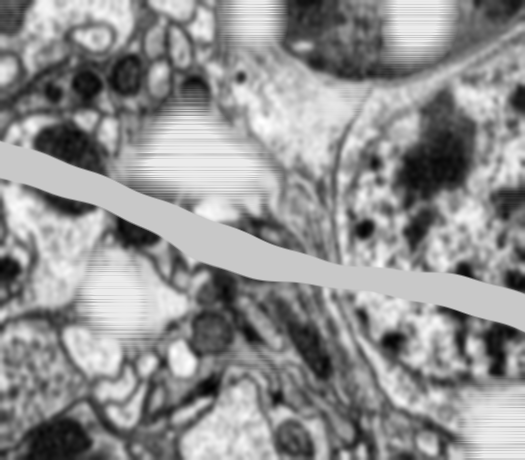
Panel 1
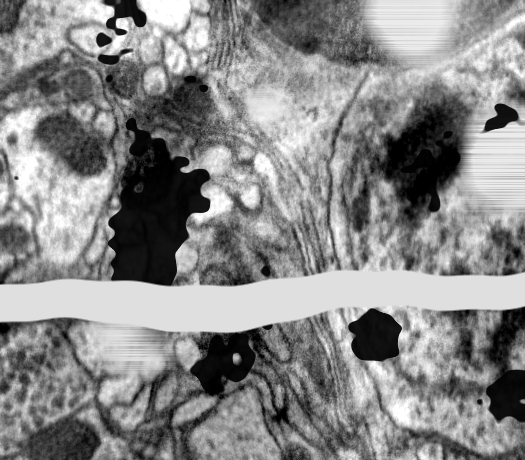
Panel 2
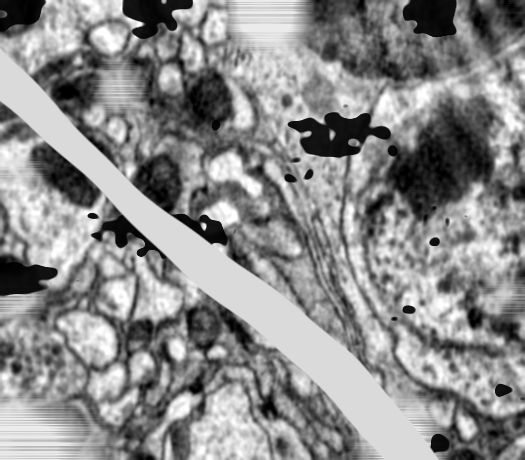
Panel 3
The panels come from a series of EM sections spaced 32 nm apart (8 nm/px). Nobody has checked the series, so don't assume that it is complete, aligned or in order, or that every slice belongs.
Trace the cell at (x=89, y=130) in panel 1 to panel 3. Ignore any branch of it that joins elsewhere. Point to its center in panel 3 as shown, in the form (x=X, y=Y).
(x=95, y=114)

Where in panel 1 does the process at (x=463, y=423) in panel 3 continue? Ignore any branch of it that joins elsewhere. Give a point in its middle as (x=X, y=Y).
(x=457, y=455)

